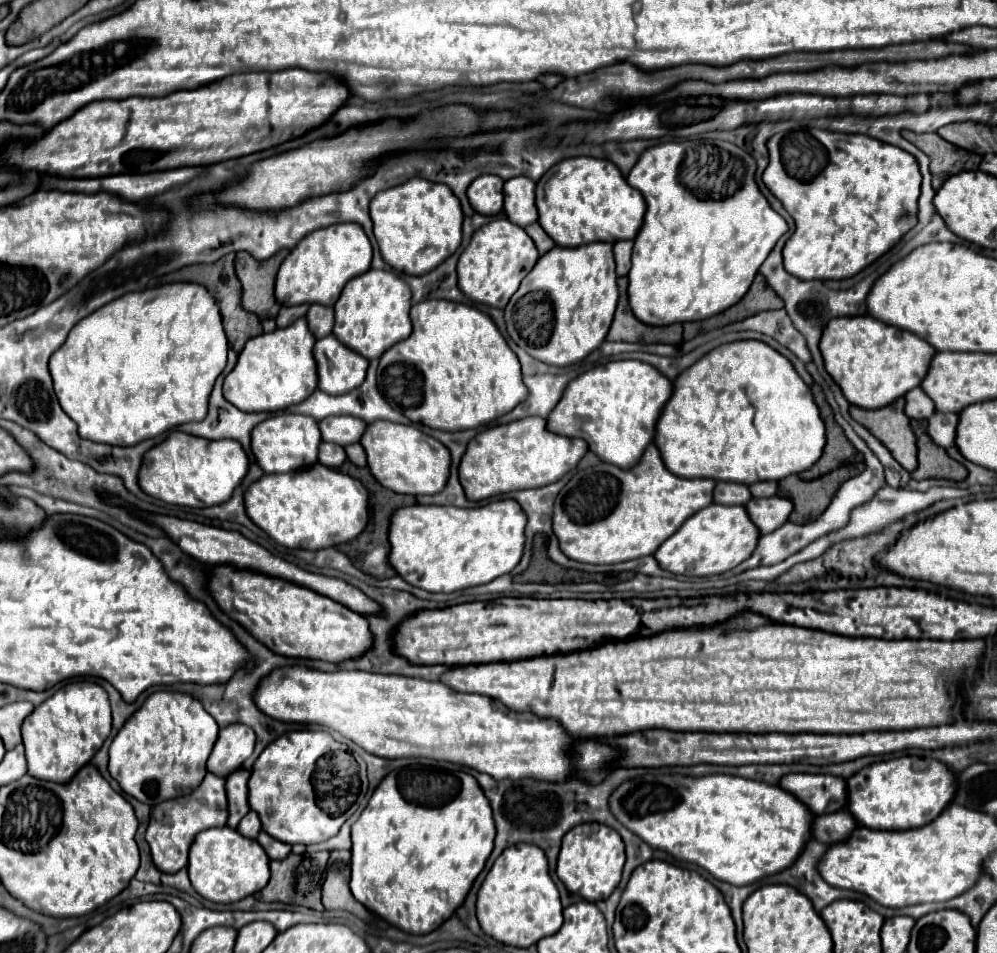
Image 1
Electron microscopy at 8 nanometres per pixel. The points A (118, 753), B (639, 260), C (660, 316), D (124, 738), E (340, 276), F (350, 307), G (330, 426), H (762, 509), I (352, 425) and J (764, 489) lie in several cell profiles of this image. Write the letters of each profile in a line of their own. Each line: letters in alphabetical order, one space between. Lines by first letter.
A D
B C
E
F
G I
H
J

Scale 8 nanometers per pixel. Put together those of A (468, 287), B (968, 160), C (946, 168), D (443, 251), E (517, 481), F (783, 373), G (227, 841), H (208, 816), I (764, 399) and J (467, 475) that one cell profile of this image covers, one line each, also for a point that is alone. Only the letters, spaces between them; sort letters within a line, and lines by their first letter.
A
B C
D
E J
F I
G
H

